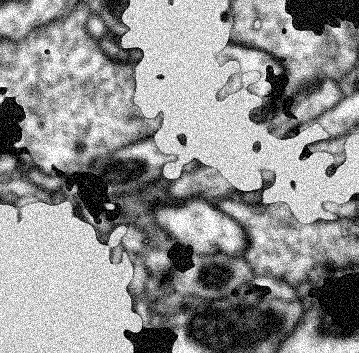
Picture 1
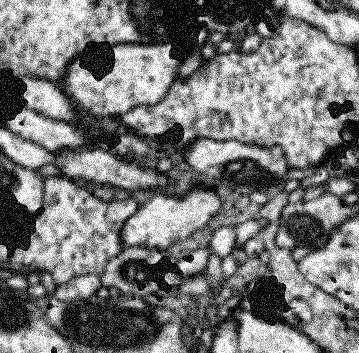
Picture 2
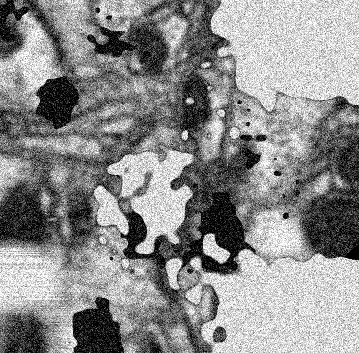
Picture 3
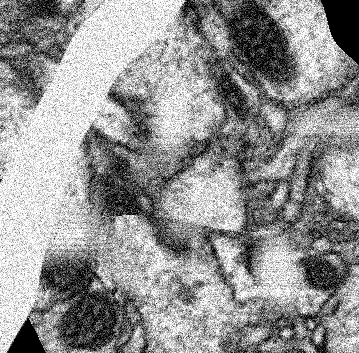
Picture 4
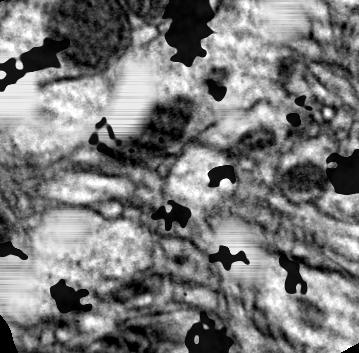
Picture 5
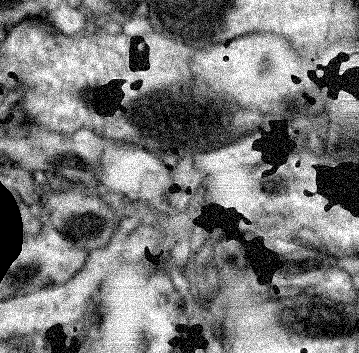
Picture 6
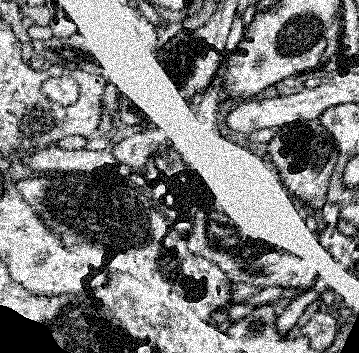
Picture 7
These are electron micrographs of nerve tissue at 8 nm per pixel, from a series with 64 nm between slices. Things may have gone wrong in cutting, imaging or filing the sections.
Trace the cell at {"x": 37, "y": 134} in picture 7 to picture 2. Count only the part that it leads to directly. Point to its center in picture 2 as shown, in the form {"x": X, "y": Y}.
{"x": 75, "y": 234}

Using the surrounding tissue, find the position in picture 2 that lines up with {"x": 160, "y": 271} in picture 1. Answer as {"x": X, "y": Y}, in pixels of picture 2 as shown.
{"x": 198, "y": 271}

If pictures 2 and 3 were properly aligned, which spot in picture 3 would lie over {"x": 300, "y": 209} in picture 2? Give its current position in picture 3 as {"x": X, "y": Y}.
{"x": 168, "y": 51}

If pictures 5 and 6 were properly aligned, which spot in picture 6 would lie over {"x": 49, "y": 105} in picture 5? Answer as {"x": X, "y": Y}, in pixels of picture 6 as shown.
{"x": 252, "y": 58}

